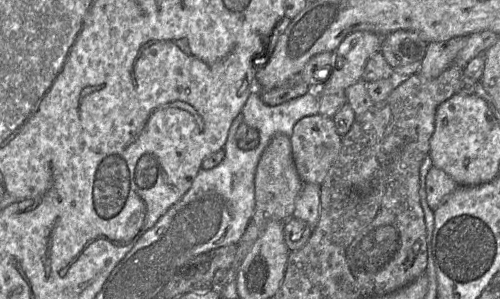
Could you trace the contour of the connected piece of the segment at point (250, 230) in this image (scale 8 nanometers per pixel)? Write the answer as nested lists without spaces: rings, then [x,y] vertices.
[[[278,133],[271,139],[258,162],[254,184],[255,211],[243,236],[237,243],[236,256],[231,268],[229,268],[230,281],[235,281],[239,267],[267,224],[275,220],[285,221],[293,216],[295,201],[304,183],[301,181],[295,167],[290,137]]]

